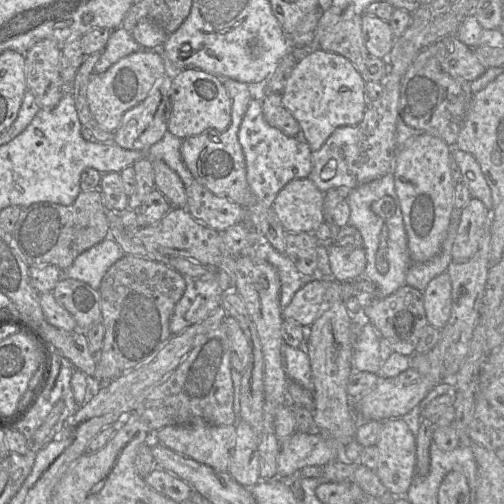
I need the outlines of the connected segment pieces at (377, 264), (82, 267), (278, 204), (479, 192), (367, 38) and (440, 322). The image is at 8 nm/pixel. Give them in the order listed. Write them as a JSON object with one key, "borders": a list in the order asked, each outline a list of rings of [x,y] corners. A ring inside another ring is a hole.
{"borders":[[[[387,173],[378,179],[353,188],[347,196],[350,207],[348,224],[355,227],[361,234],[366,256],[364,275],[375,284],[377,297],[386,297],[401,286],[406,285],[406,273],[412,263],[402,212],[394,185],[393,173]],[[384,196],[391,197],[395,204],[393,215],[386,219],[371,211],[371,204]]],[[[109,236],[76,257],[63,276],[77,279],[99,290],[109,268],[124,255],[121,246]]],[[[308,178],[290,181],[278,193],[273,209],[286,232],[313,233],[322,223],[324,193]]],[[[454,148],[453,152],[451,149],[451,158],[453,158],[458,164],[462,175],[461,182],[468,187],[469,192],[471,194],[471,198],[479,199],[489,209],[491,213],[491,209],[492,209],[491,190],[486,182],[485,176],[481,170],[478,161],[470,153],[460,150],[458,148]]],[[[364,14],[362,16],[362,34],[365,46],[371,56],[388,57],[396,39],[389,22]]],[[[445,271],[434,277],[423,291],[423,303],[428,324],[441,329],[451,314],[452,284]]]]}

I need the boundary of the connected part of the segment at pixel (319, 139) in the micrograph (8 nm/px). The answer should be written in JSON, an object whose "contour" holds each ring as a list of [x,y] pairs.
{"contour":[[[312,47],[293,67],[281,92],[284,107],[301,128],[301,137],[312,152],[318,151],[334,130],[358,124],[368,100],[366,81],[357,68],[344,56]]]}

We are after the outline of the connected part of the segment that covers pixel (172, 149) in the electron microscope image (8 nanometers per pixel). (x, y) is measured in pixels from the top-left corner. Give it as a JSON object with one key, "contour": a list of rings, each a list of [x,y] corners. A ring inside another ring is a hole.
{"contour":[[[167,131],[160,141],[146,151],[146,159],[151,162],[156,160],[165,162],[165,164],[177,173],[186,187],[193,183],[194,178],[181,157],[180,147],[182,141],[182,139]]]}

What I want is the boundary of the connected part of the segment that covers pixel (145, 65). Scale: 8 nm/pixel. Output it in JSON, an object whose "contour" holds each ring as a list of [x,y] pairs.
{"contour":[[[144,49],[131,53],[113,64],[105,72],[92,73],[87,88],[90,112],[104,129],[115,132],[126,111],[142,102],[165,74],[173,78],[177,69],[169,66],[160,49]]]}

